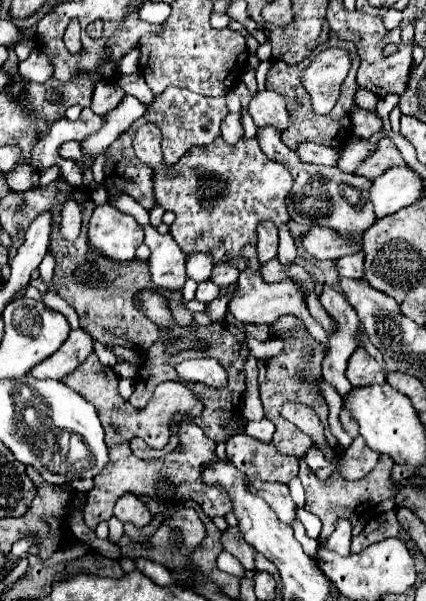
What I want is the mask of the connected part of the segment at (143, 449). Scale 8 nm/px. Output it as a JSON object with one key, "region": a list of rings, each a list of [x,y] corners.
{"region":[[[173,425],[173,431],[171,431],[171,437],[168,445],[166,445],[162,450],[151,449],[145,442],[134,441],[134,438],[130,441],[130,447],[135,453],[135,456],[141,457],[141,459],[153,459],[165,457],[171,451],[173,451],[178,445],[177,438],[178,428]]]}

